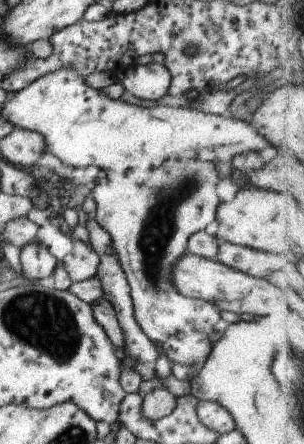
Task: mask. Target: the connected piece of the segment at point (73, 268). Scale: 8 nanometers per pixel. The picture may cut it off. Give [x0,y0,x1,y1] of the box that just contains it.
[59,240,99,282]

